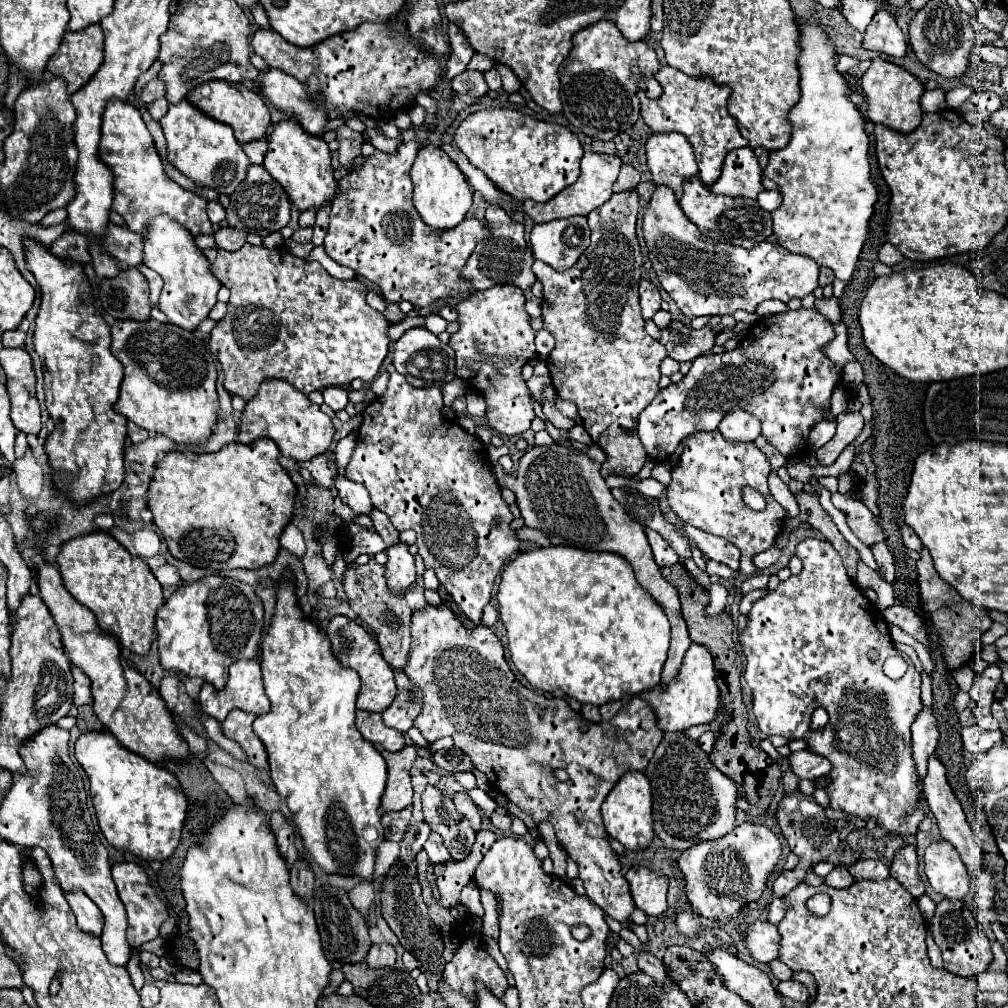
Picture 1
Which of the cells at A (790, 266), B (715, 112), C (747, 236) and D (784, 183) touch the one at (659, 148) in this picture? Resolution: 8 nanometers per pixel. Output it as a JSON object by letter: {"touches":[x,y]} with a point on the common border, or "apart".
{"A":{"touches":[671,189]},"B":{"touches":[689,143]},"C":{"touches":[683,186]},"D":"apart"}

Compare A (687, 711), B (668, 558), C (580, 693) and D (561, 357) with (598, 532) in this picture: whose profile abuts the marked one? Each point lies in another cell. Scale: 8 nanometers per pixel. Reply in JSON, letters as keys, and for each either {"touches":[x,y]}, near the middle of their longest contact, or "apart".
{"A":{"touches":[679,666]},"B":{"touches":[651,548]},"C":{"touches":[639,585]},"D":{"touches":[605,458]}}

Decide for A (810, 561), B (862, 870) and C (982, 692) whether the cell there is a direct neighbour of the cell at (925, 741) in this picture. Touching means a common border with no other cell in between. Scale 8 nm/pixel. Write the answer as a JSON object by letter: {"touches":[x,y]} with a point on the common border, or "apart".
{"A":{"touches":[911,747]},"B":"apart","C":"apart"}

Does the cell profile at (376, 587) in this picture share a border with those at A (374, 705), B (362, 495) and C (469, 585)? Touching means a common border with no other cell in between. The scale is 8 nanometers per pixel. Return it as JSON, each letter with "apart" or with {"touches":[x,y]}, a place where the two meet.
{"A":{"touches":[381,652]},"B":"apart","C":"apart"}

